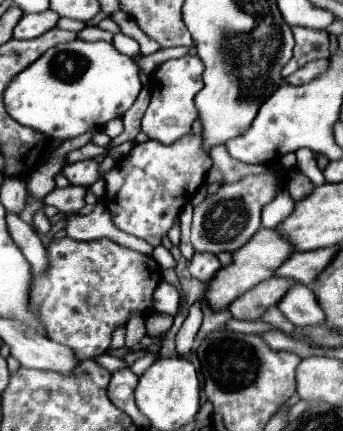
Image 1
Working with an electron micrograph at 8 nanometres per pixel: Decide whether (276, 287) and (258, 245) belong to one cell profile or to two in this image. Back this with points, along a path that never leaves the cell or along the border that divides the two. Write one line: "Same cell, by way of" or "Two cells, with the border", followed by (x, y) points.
Two cells, with the border (228, 308), (230, 303), (235, 301), (240, 295), (253, 289), (262, 281), (275, 276)

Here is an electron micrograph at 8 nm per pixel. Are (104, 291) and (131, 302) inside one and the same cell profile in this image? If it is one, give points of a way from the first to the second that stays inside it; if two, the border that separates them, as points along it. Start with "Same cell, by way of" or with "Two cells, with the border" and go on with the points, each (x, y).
Same cell, by way of (128, 281), (137, 302)

